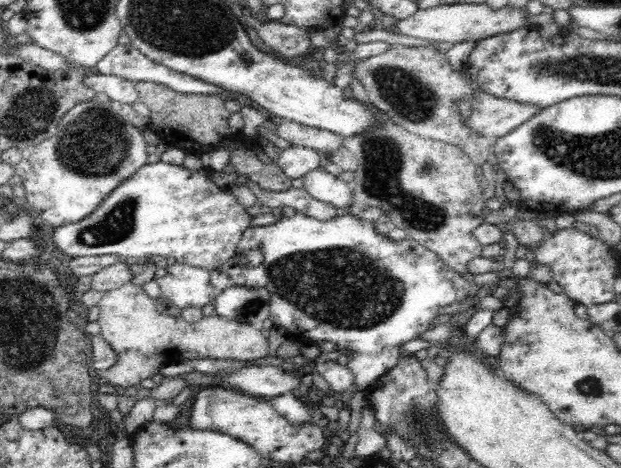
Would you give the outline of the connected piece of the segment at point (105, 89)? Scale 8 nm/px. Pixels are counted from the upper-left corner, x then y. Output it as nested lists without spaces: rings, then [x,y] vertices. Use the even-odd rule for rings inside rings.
[[[93,73],[89,75],[84,83],[89,87],[93,87],[97,93],[106,94],[112,101],[129,103],[132,106],[139,99],[135,84],[122,77]]]

